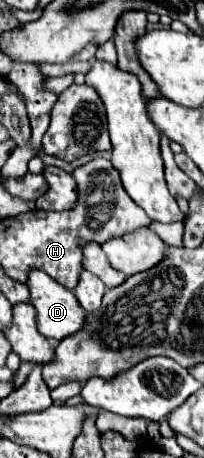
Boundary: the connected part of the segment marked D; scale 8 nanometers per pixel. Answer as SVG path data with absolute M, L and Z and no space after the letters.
M31 271L29 273L29 279L27 279L27 287L29 287L29 293L31 293L31 305L35 307L37 311L37 327L39 327L39 333L49 337L49 339L57 339L61 341L63 337L67 335L73 335L77 333L81 327L83 327L83 321L85 321L85 309L79 307L79 301L75 299L73 291L59 285L55 279L51 279L47 273L43 271Z

